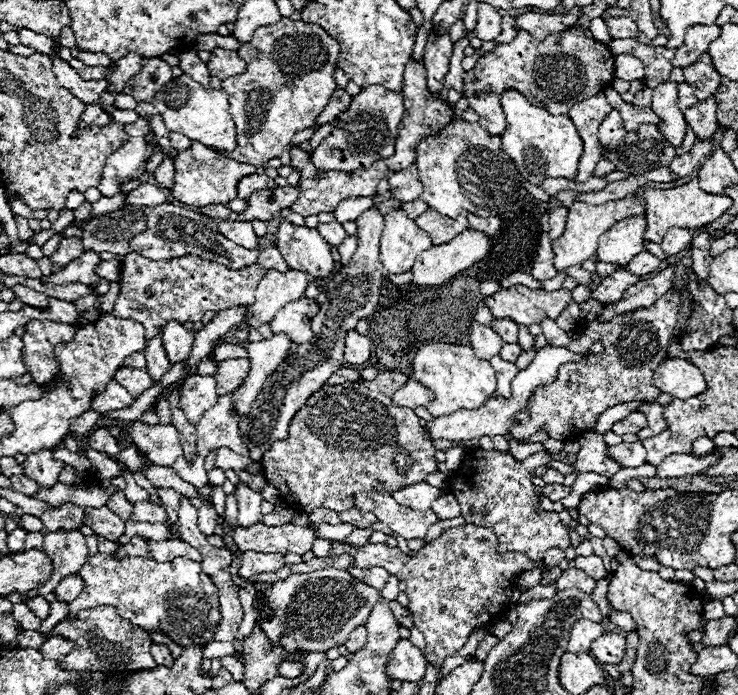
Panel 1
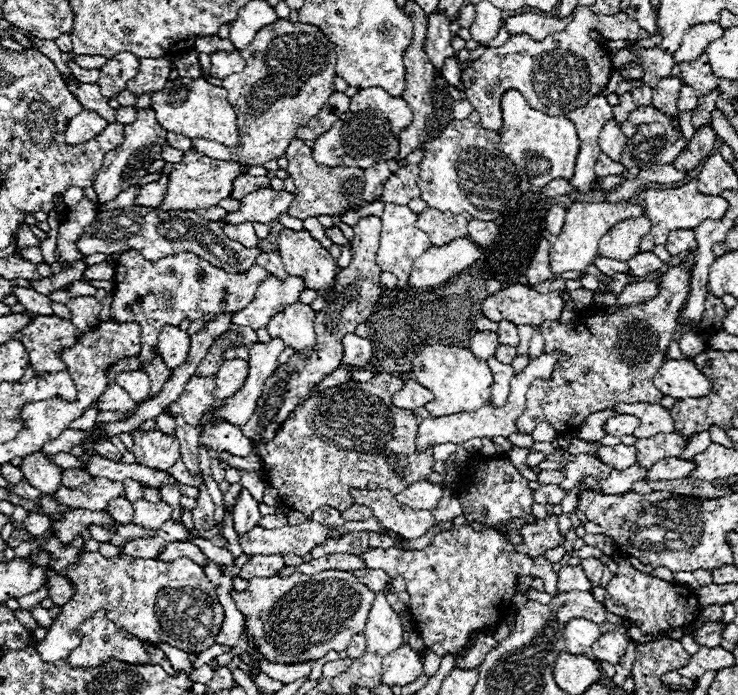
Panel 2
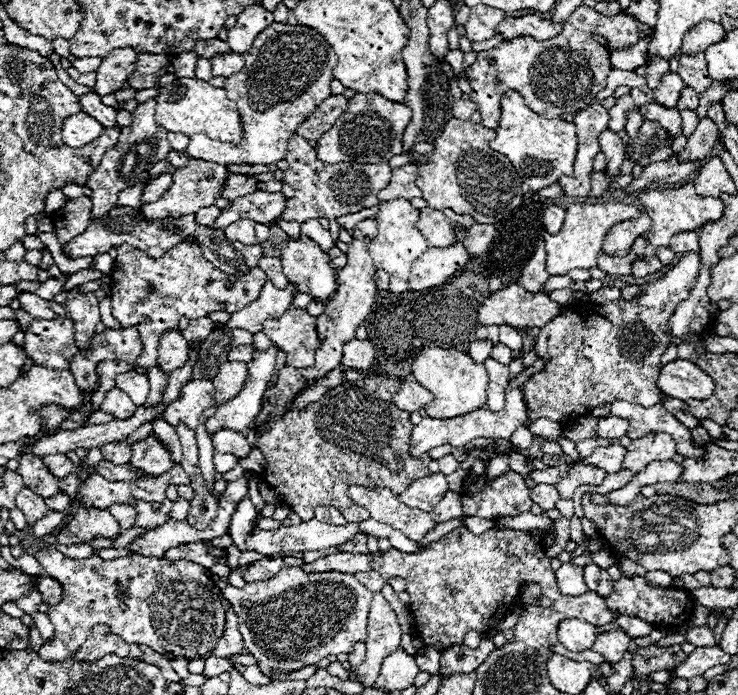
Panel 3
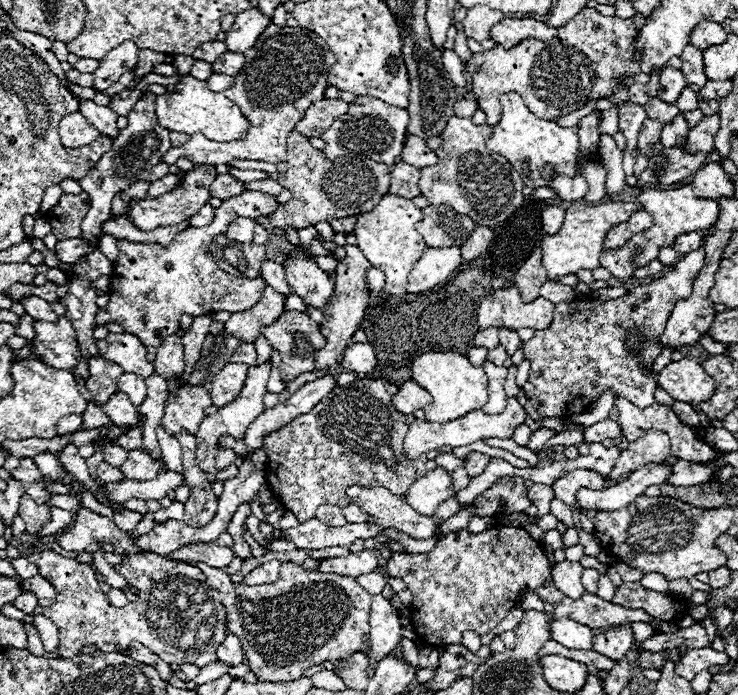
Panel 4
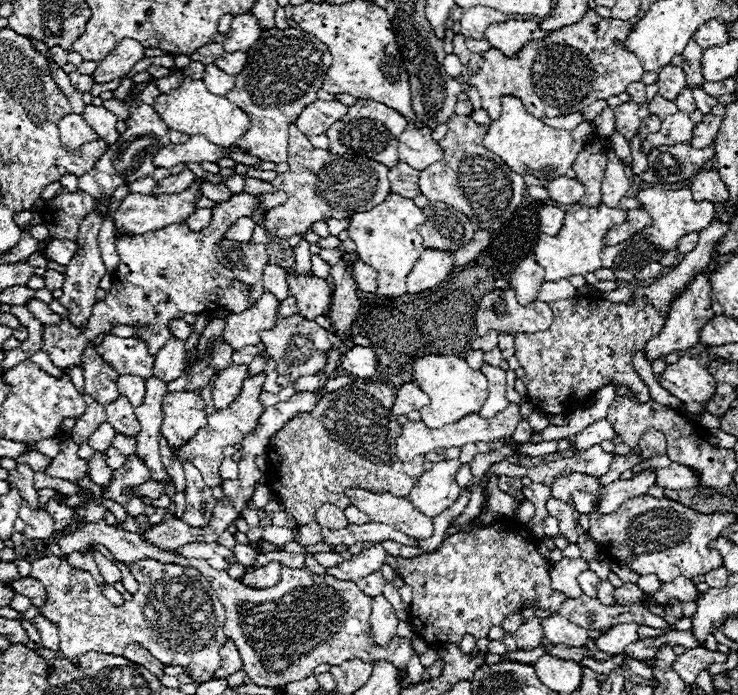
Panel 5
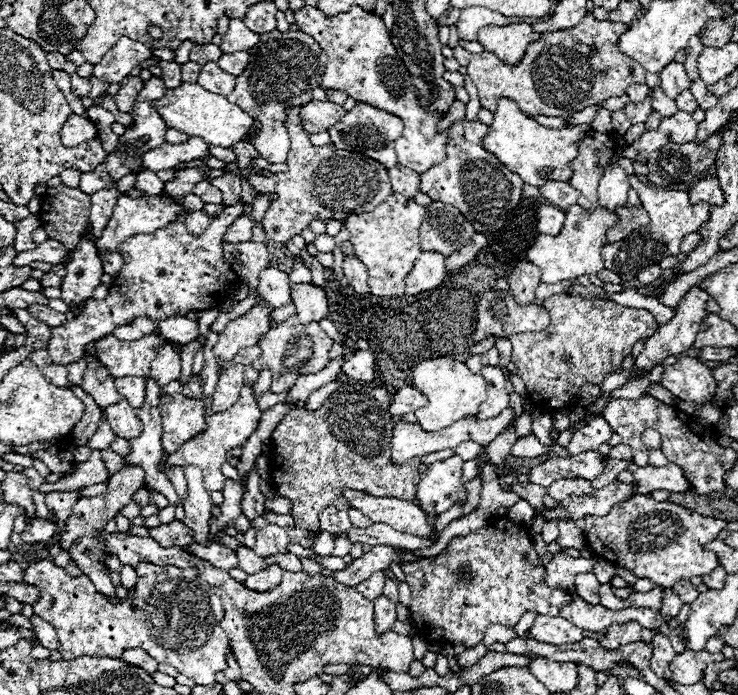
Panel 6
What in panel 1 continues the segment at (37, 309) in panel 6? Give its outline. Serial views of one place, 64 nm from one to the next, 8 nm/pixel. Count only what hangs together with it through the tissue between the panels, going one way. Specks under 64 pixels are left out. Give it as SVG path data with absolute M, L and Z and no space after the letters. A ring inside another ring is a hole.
M20 284L14 286L12 290L14 290L16 298L26 306L32 306L32 308L38 308L38 310L44 310L48 306L48 298L44 294L40 294L40 292L36 292L36 290L30 290L30 288L20 286Z

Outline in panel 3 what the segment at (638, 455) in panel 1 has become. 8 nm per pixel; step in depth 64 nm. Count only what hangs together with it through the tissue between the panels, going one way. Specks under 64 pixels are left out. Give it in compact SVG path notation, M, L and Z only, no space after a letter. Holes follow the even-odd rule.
M620 444L598 446L598 448L594 448L592 456L586 458L586 464L598 466L598 468L604 470L606 474L612 474L612 472L618 472L618 470L620 470L620 464L622 464L624 452L626 452L626 448L620 446Z

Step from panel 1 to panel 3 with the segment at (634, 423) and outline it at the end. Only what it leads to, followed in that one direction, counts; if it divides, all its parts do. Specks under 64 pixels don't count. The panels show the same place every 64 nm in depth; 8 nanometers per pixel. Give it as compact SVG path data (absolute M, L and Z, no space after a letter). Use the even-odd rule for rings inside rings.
M614 416L602 418L594 428L598 438L622 438L626 436L626 430L628 430L628 422L622 418L614 418Z

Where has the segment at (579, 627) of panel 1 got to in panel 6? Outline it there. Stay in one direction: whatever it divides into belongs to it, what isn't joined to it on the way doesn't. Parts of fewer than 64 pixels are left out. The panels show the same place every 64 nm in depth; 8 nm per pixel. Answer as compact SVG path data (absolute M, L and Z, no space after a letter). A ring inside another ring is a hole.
M538 614L534 618L534 624L530 626L530 638L534 638L536 642L544 642L544 644L574 644L580 642L582 630L576 628L572 622L560 618L560 616L544 616Z

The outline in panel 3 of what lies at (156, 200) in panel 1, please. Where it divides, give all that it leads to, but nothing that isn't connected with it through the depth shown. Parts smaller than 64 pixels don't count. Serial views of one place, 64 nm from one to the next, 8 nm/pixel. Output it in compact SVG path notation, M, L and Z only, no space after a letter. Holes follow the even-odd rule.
M162 174L158 178L152 178L150 184L142 190L142 202L156 202L170 186L172 186L172 174Z

